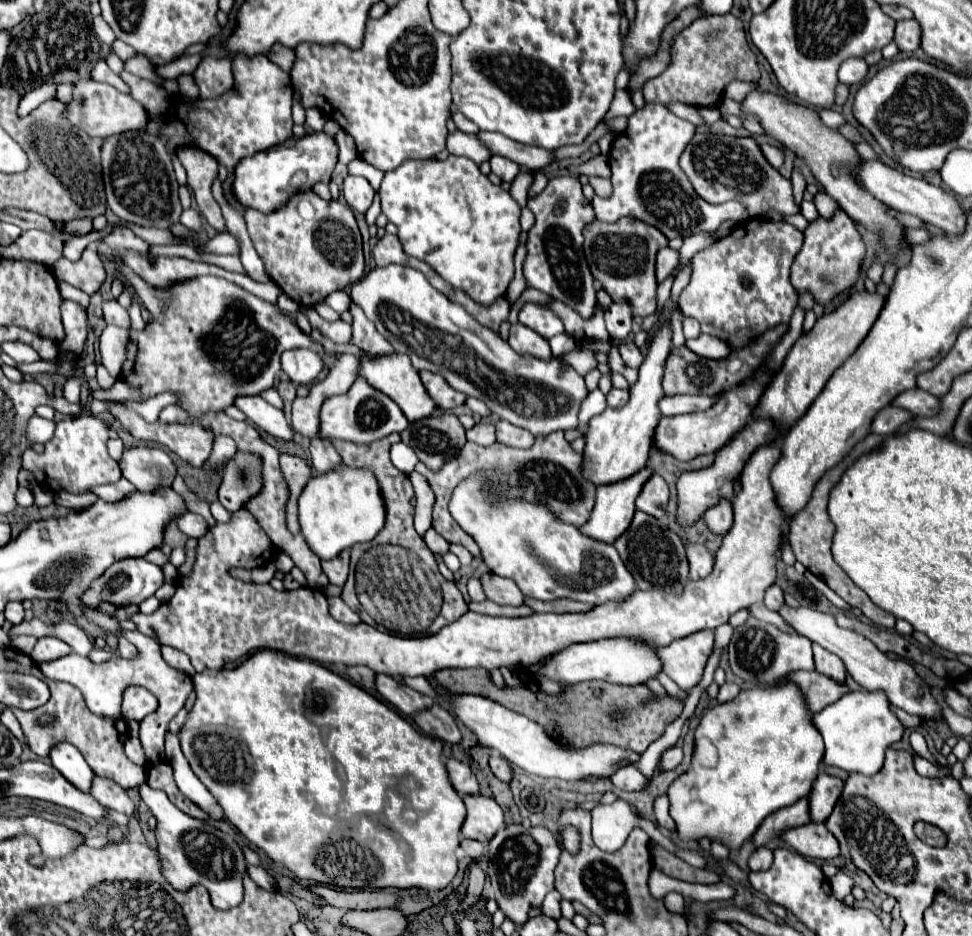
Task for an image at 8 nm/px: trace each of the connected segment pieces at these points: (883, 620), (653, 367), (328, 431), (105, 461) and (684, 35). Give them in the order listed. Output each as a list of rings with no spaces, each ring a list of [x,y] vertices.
[[[867,434],[859,444],[853,446],[851,454],[847,458],[843,458],[843,462],[839,462],[839,466],[835,466],[835,470],[829,470],[827,474],[823,474],[821,482],[815,484],[815,490],[811,494],[811,504],[807,504],[807,510],[801,510],[801,514],[795,514],[795,518],[791,520],[791,532],[789,532],[789,542],[791,542],[791,550],[795,554],[795,558],[809,570],[813,572],[815,576],[819,576],[835,594],[839,594],[849,606],[855,606],[859,608],[873,624],[877,626],[883,626],[887,630],[893,630],[895,628],[895,616],[881,610],[879,606],[875,606],[869,596],[859,590],[859,586],[855,586],[855,582],[851,582],[851,578],[847,578],[845,570],[833,560],[833,554],[831,554],[831,540],[833,540],[833,532],[835,532],[835,526],[831,524],[829,520],[829,514],[827,514],[827,500],[829,500],[829,490],[839,482],[839,478],[843,476],[843,472],[863,454],[875,450],[879,444],[883,444],[887,436],[875,436],[875,434]]]
[[[661,322],[659,330],[655,332],[655,336],[649,344],[645,360],[639,366],[639,378],[629,388],[631,396],[629,396],[627,404],[621,408],[605,408],[605,412],[591,418],[591,422],[587,426],[587,434],[585,434],[583,474],[595,486],[629,478],[647,464],[649,450],[653,446],[653,434],[661,420],[661,410],[657,404],[665,396],[661,378],[663,378],[663,370],[665,370],[665,360],[671,352],[671,338],[673,338],[671,322]]]
[[[359,376],[347,394],[333,396],[323,404],[319,436],[349,440],[357,444],[369,444],[393,432],[403,432],[407,426],[409,422],[401,412],[401,408],[387,394],[375,390],[363,376]]]
[[[81,414],[77,418],[65,418],[57,424],[55,436],[45,444],[45,452],[37,454],[31,448],[23,454],[23,468],[33,470],[37,480],[43,484],[57,484],[53,490],[67,490],[71,494],[83,494],[91,486],[113,484],[121,478],[117,462],[107,452],[107,430],[109,424],[93,418],[91,414]]]
[[[733,14],[703,16],[675,36],[671,44],[671,64],[663,74],[645,82],[643,94],[647,102],[655,104],[683,102],[697,108],[713,108],[721,102],[729,82],[759,82],[759,78],[757,56],[747,44],[743,22]]]

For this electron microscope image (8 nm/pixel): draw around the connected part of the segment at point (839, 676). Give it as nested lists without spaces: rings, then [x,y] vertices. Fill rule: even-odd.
[[[813,644],[813,658],[815,658],[815,668],[825,674],[831,676],[837,682],[845,682],[847,670],[843,666],[843,660],[839,660],[835,654],[827,652],[825,648],[821,648],[819,644]]]

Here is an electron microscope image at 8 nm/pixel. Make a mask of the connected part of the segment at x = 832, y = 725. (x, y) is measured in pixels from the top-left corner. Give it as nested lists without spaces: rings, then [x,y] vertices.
[[[847,692],[835,704],[827,706],[813,716],[815,726],[819,728],[825,740],[825,758],[823,764],[839,766],[847,772],[875,774],[883,766],[883,754],[889,746],[903,738],[905,728],[891,712],[891,702],[887,696],[877,692]]]

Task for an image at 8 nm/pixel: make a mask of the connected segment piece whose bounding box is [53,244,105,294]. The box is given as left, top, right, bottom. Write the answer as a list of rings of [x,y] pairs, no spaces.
[[[89,244],[85,248],[81,260],[77,260],[77,262],[71,262],[67,258],[61,258],[59,262],[55,262],[53,274],[55,274],[55,278],[61,278],[67,284],[71,284],[87,294],[95,294],[105,280],[105,268],[103,268],[103,260],[97,252],[97,244]]]

